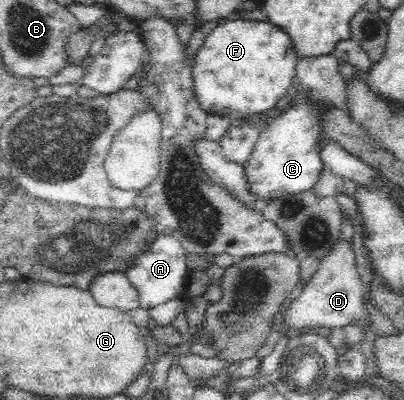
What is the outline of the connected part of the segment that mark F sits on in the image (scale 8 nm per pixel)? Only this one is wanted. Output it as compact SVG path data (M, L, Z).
M239 18L217 25L193 57L196 101L207 115L222 115L232 122L266 113L290 89L298 59L291 37L268 20Z

